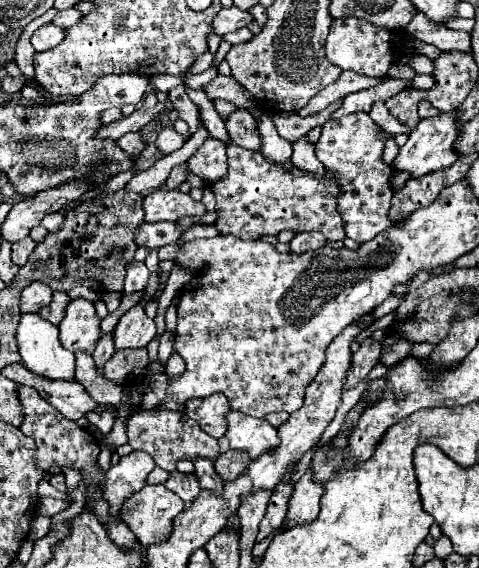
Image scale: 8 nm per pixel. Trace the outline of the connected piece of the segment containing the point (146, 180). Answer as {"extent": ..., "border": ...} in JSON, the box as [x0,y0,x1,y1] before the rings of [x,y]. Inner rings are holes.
{"extent":[126,128,210,194],"border":[[[198,128],[196,134],[180,150],[176,150],[176,152],[160,158],[160,160],[156,160],[148,170],[142,170],[142,172],[134,174],[132,180],[126,184],[126,190],[140,194],[140,192],[152,192],[156,188],[162,188],[166,178],[168,178],[168,174],[170,174],[170,170],[176,164],[186,162],[196,152],[196,148],[200,148],[200,142],[206,140],[206,136],[210,136],[208,130]]]}

